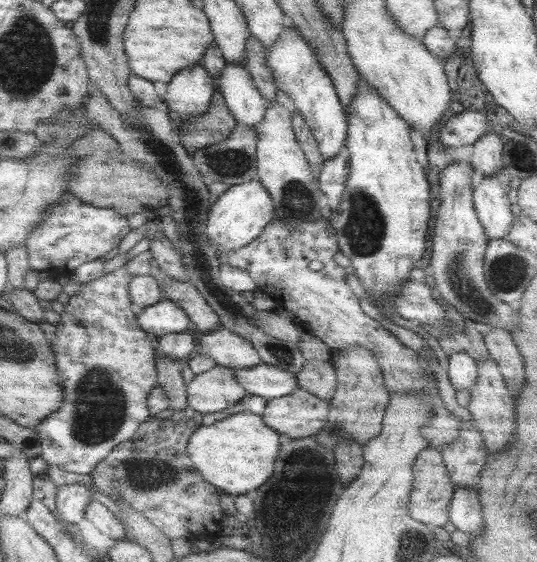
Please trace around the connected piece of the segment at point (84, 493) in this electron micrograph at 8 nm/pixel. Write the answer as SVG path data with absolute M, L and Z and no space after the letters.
M65 484L57 490L55 496L55 510L57 510L57 520L61 526L77 524L85 518L85 508L93 500L93 484Z

